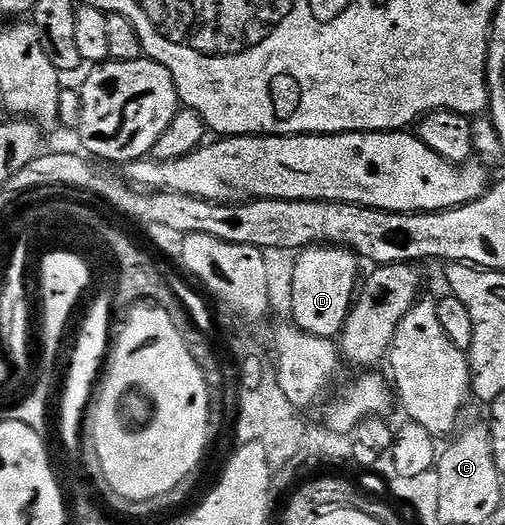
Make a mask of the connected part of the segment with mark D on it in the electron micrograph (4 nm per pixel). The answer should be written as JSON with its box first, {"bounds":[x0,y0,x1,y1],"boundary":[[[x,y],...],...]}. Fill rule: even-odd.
{"bounds":[289,245,359,338],"boundary":[[[310,245],[296,254],[297,262],[293,265],[293,278],[289,281],[289,309],[293,312],[292,324],[302,329],[307,335],[340,338],[341,328],[349,317],[353,307],[355,294],[359,289],[359,273],[357,277],[357,264],[359,258],[351,249],[339,245]]]}

